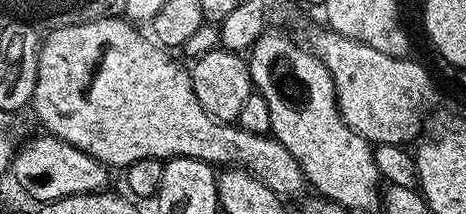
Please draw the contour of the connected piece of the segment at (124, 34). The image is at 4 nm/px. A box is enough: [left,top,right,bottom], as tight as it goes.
[31,16,307,196]

